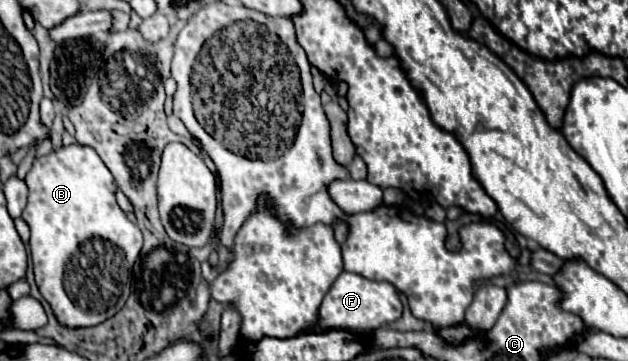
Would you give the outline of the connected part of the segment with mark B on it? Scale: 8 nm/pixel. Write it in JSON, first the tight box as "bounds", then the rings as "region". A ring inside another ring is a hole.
{"bounds":[22,144,142,328],"region":[[[72,144],[36,158],[26,184],[30,194],[22,218],[30,226],[34,280],[42,298],[66,328],[102,324],[126,304],[132,266],[142,248],[142,232],[116,204],[110,170],[92,148]],[[100,238],[110,238],[110,242]]]}

